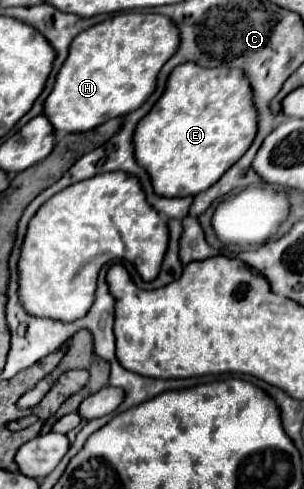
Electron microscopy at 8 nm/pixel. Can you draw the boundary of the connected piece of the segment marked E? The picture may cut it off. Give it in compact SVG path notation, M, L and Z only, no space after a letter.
M196 63L178 65L164 95L134 133L134 157L146 167L154 193L160 197L190 197L212 187L250 147L256 135L252 89L240 69L202 69Z

